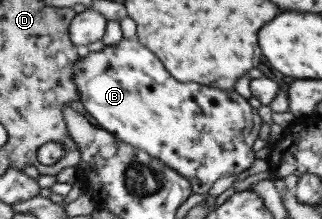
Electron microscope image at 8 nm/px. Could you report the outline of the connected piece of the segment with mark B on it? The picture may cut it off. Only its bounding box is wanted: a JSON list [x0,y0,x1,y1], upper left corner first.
[72,38,262,195]

